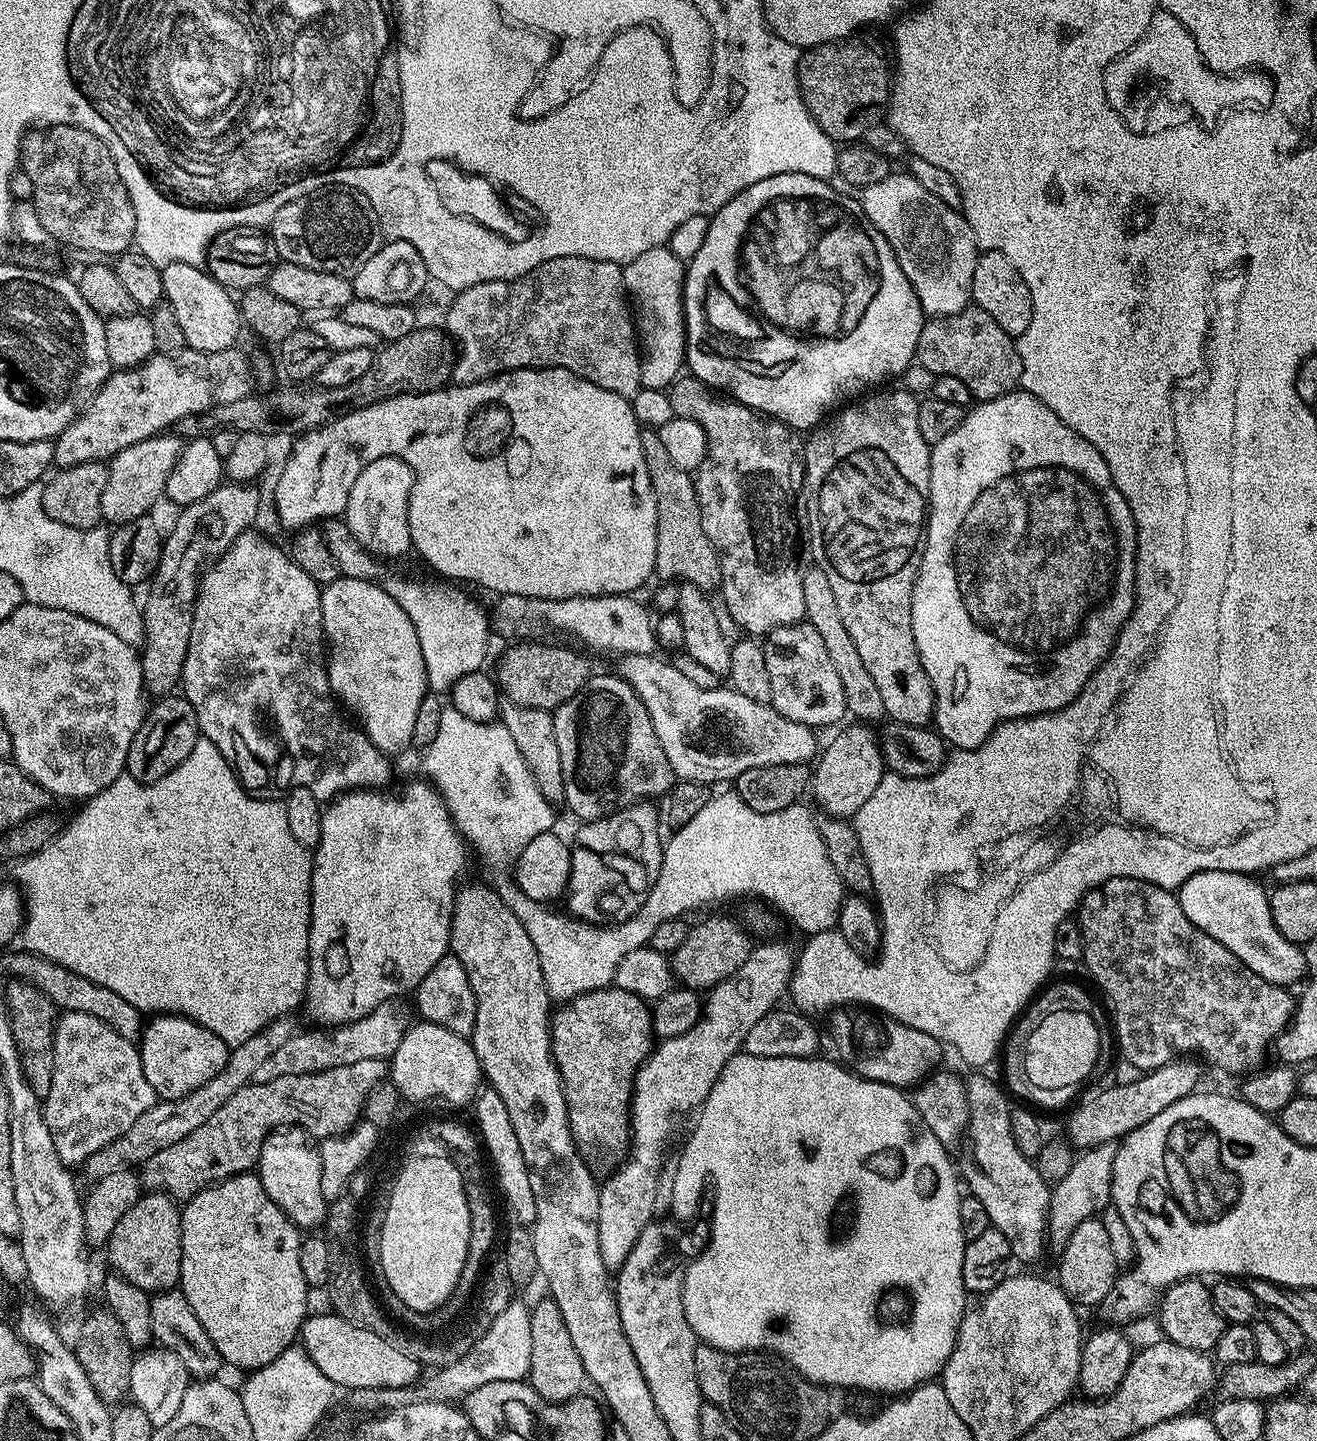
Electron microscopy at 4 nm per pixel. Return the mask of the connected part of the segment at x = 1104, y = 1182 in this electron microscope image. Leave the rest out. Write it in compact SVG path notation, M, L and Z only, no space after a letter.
M1099 1144L1093 1148L1085 1148L1075 1157L1066 1176L1051 1185L1048 1198L1048 1238L1046 1241L1053 1253L1060 1253L1066 1246L1070 1234L1081 1222L1093 1219L1097 1214L1109 1207L1112 1202L1112 1170L1116 1144Z

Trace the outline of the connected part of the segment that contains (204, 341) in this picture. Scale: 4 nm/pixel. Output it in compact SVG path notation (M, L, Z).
M174 262L160 269L163 299L174 315L185 335L187 347L194 352L221 352L237 343L242 321L237 297L223 288L210 273L201 266L190 266L186 262Z

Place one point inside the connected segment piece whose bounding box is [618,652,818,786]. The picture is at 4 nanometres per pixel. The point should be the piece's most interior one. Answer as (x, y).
(710, 734)

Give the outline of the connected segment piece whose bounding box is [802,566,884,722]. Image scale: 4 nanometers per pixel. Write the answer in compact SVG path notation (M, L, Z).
M815 566L805 567L802 578L802 602L807 623L818 630L822 642L826 642L826 651L830 654L830 662L834 662L834 670L838 670L838 679L842 681L842 690L846 694L846 706L853 717L864 722L876 722L884 716L882 706L882 694L878 694L878 686L874 686L874 678L870 678L870 670L862 663L858 650L854 647L845 624L842 622L842 614L838 614L838 605L834 599L834 589L830 587L830 581L826 579L826 570Z

